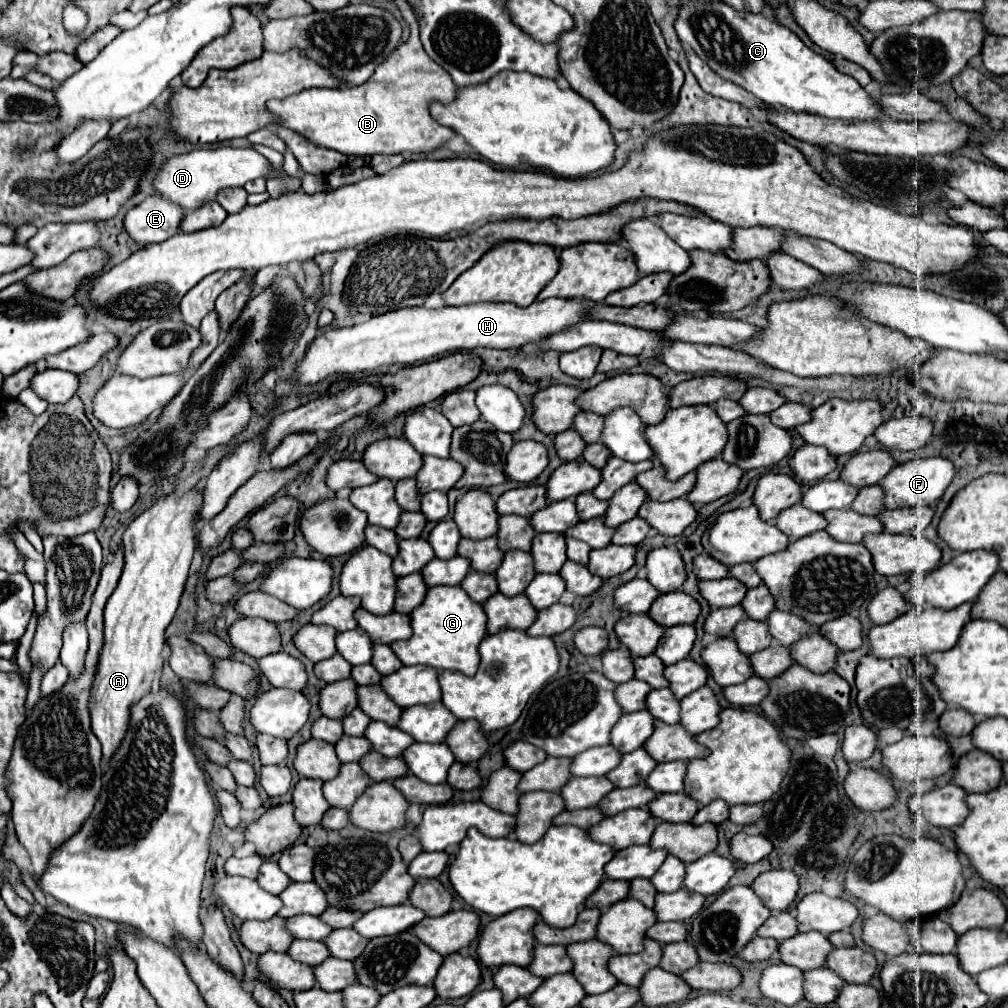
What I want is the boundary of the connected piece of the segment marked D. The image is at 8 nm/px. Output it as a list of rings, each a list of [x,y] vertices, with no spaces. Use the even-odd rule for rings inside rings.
[[[194,149],[184,155],[170,157],[162,163],[160,171],[156,173],[152,187],[156,195],[170,199],[178,207],[182,207],[186,213],[192,209],[202,207],[204,203],[216,199],[216,193],[226,187],[244,187],[244,183],[254,181],[258,177],[266,177],[270,169],[270,163],[266,157],[262,157],[256,149]]]

